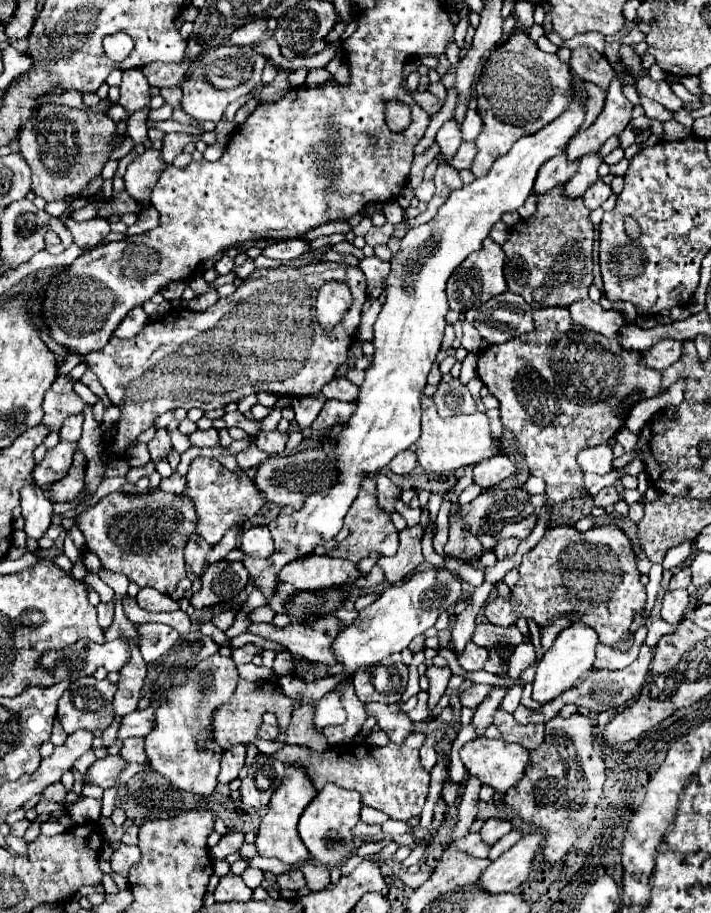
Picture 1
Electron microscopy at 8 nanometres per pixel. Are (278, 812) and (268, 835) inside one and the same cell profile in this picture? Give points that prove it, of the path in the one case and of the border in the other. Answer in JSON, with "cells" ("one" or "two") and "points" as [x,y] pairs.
{"cells":"one","points":[[270,823]]}

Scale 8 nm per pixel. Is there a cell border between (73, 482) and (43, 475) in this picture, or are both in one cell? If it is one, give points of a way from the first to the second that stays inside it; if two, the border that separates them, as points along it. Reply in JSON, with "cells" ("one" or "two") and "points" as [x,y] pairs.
{"cells":"two","points":[[49,485],[54,484],[59,480],[62,480],[67,475],[70,465],[73,461],[74,449],[78,449]]}

